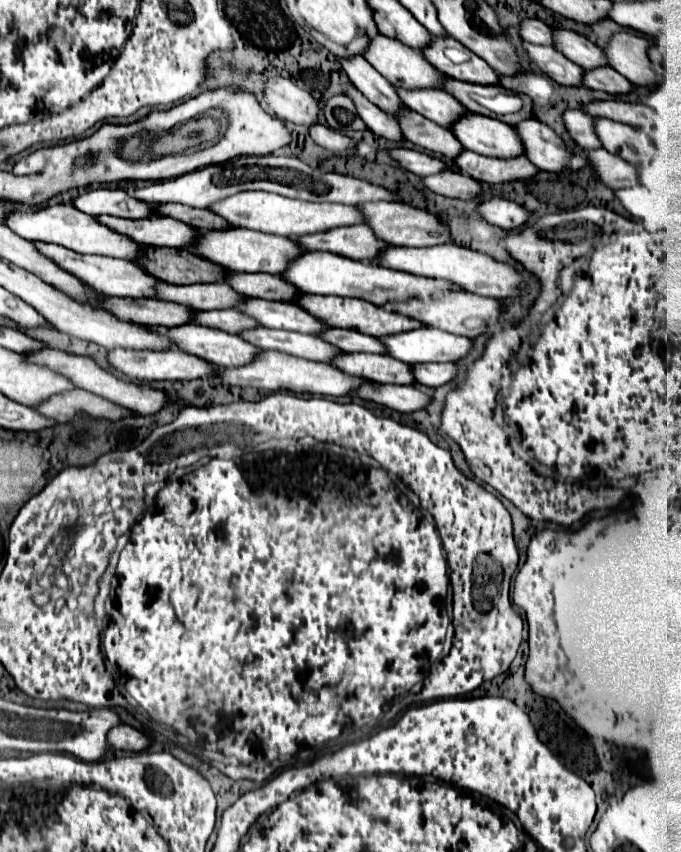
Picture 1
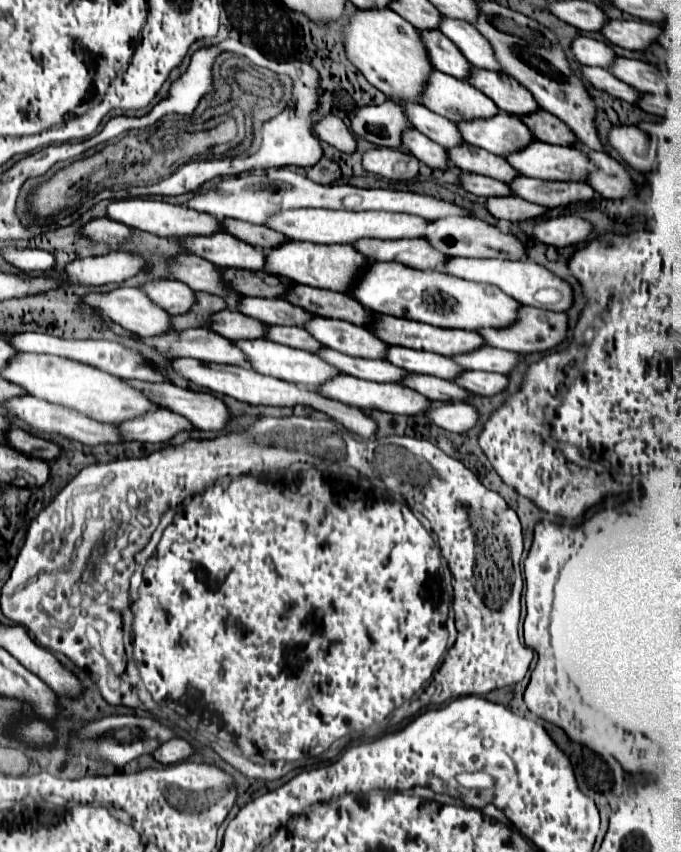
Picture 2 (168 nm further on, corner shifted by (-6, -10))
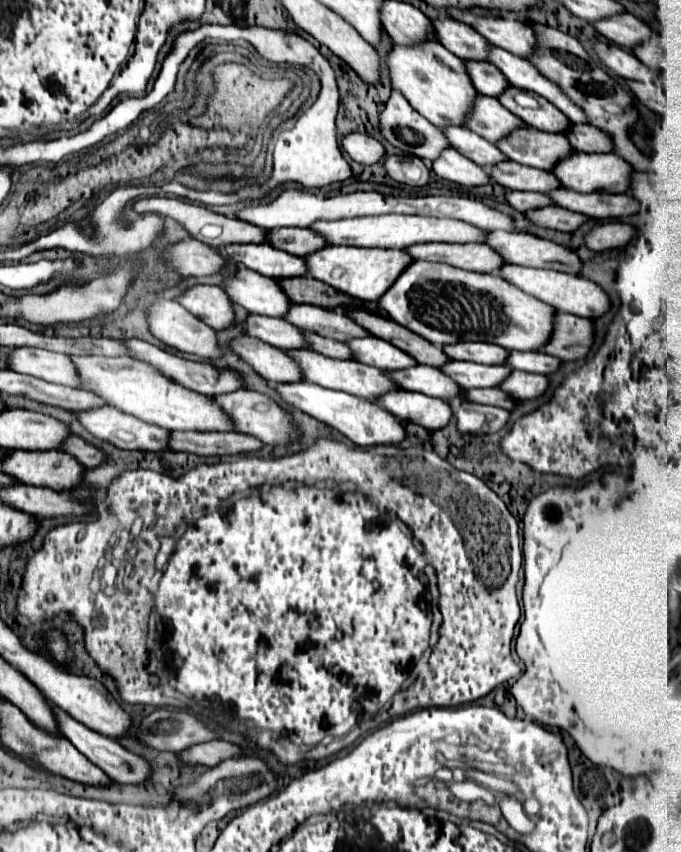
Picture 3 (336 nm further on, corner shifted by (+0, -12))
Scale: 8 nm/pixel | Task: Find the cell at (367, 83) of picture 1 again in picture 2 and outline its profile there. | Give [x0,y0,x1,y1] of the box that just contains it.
[391,98,465,150]

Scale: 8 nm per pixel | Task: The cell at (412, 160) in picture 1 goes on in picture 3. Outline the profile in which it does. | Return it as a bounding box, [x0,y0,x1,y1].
[505,190,551,212]

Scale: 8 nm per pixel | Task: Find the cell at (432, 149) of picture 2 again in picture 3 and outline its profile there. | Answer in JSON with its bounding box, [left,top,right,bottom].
[433,148,491,186]

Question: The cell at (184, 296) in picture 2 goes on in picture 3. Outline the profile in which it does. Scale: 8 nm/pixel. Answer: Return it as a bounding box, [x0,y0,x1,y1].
[175,286,235,330]

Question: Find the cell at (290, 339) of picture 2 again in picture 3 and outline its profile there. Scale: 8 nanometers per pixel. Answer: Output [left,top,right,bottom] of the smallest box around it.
[305,332,351,360]

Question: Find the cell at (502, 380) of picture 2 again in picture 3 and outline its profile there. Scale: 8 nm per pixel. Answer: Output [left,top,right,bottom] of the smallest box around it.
[497,370,547,400]

